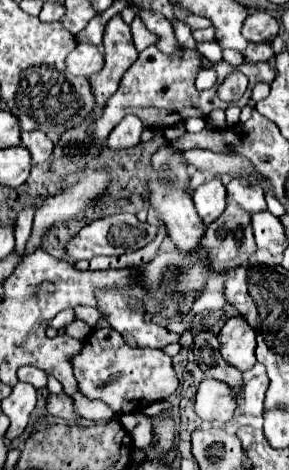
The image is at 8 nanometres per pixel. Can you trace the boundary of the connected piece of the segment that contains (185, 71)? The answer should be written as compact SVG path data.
M155 45L147 47L143 53L139 53L137 61L127 69L127 73L119 83L119 89L115 91L113 97L107 99L105 107L101 109L101 115L93 121L89 133L93 135L93 139L97 139L97 143L105 143L111 129L125 115L137 115L143 121L145 129L159 129L159 127L165 129L185 121L187 117L207 117L217 107L227 109L229 103L219 99L217 89L225 81L225 77L233 73L233 67L225 61L219 63L215 67L219 75L217 83L207 91L198 91L195 79L198 72L205 68L208 67L201 62L201 54L197 51L181 49L177 55L165 55Z

